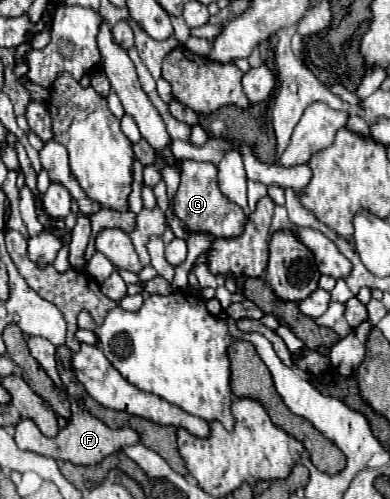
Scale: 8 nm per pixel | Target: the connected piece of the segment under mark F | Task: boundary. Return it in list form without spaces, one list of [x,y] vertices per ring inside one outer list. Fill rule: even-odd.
[[[72,401],[70,405],[71,417],[68,425],[64,429],[60,429],[60,433],[56,437],[46,437],[40,433],[38,425],[32,419],[22,419],[16,425],[16,445],[20,449],[26,451],[34,451],[46,457],[54,457],[54,459],[62,459],[62,461],[70,461],[74,465],[98,465],[104,457],[120,451],[126,445],[136,445],[140,443],[140,437],[134,429],[130,427],[122,427],[122,429],[110,429],[106,427],[100,419],[96,419],[94,415],[90,415],[88,411],[84,411],[76,401]]]

